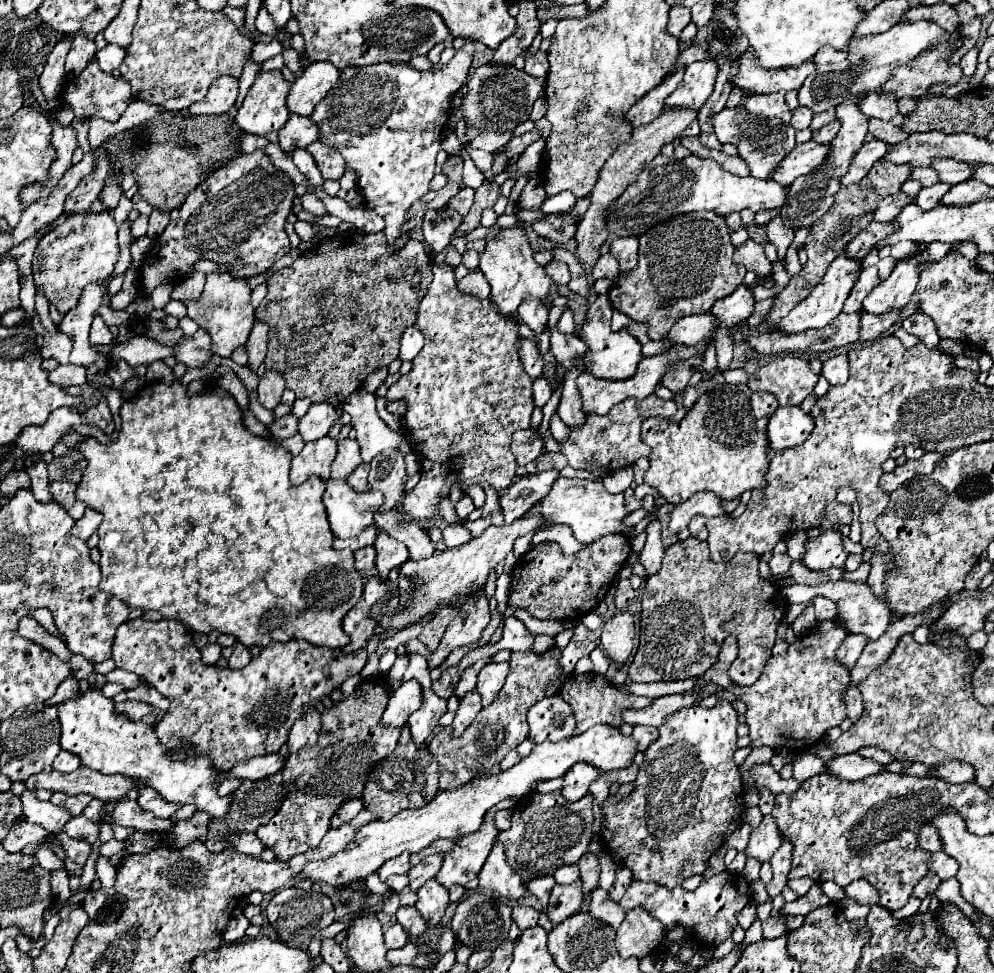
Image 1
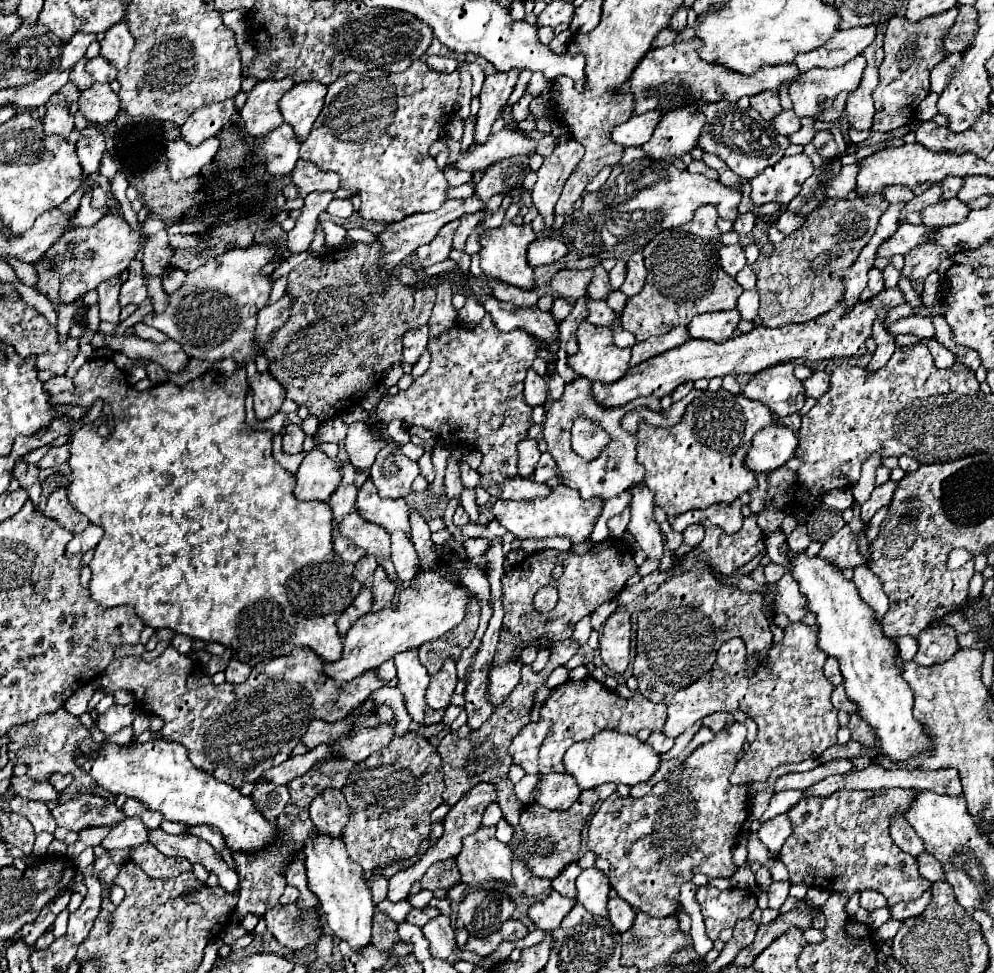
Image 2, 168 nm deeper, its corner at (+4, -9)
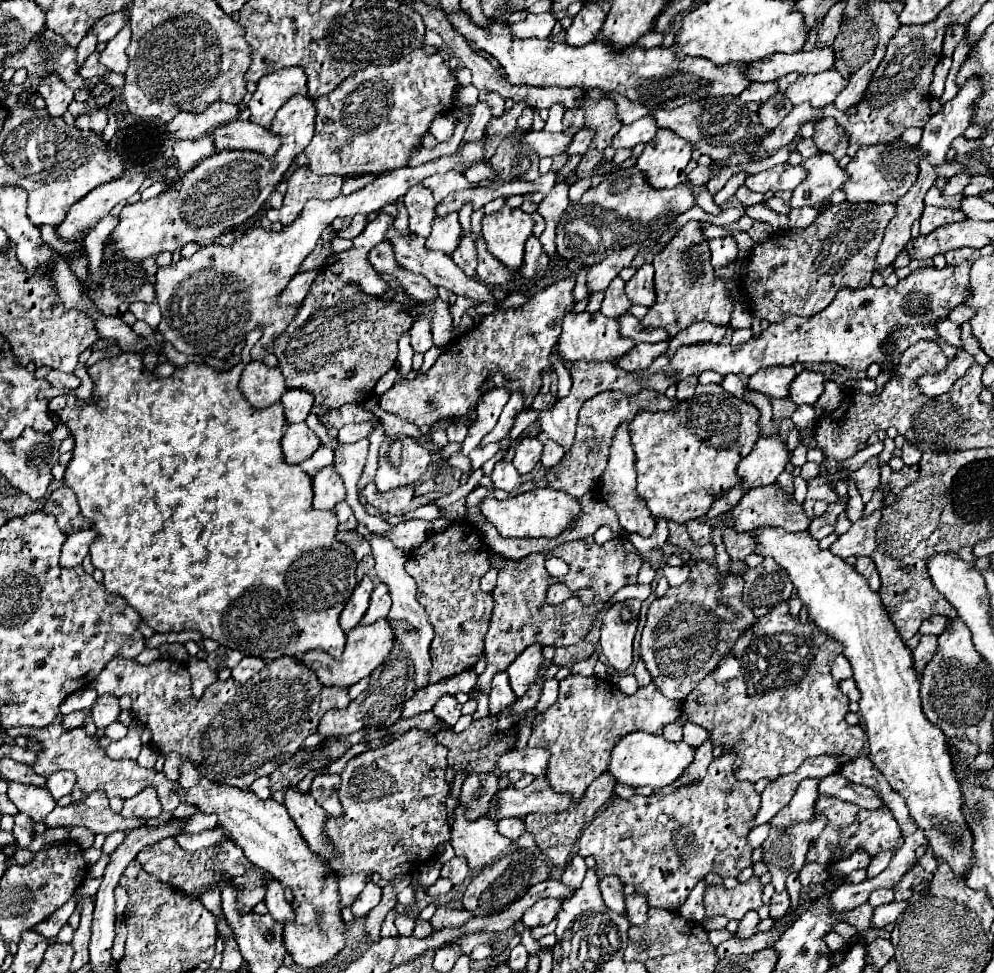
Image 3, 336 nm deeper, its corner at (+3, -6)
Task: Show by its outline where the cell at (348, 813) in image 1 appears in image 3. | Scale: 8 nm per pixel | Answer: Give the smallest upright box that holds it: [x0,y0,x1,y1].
[309,773,341,817]

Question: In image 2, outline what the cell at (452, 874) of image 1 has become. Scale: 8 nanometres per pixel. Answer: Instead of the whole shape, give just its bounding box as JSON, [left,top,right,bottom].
[482,802,502,826]

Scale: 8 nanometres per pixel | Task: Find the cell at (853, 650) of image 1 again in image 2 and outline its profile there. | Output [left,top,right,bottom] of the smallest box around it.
[824,658,842,686]

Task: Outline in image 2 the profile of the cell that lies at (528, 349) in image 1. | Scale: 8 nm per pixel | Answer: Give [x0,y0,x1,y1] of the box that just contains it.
[524,368,546,406]

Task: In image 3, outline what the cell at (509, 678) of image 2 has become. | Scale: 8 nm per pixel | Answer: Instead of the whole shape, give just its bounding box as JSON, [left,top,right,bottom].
[507,645,545,697]

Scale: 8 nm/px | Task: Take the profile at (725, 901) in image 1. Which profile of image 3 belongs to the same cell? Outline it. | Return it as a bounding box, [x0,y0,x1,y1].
[705,875,763,921]

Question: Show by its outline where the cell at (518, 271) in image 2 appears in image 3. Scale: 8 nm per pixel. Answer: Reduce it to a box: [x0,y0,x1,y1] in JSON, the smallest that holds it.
[481,205,531,271]

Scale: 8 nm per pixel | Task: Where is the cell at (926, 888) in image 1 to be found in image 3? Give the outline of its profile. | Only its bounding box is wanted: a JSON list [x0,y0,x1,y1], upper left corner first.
[871,901,907,927]

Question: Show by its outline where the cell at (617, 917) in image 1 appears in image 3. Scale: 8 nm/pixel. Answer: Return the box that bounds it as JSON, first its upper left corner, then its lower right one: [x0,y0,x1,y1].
[627,893,647,925]

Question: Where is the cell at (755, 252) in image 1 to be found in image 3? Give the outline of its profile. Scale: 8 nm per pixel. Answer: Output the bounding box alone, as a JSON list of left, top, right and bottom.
[707,237,737,267]

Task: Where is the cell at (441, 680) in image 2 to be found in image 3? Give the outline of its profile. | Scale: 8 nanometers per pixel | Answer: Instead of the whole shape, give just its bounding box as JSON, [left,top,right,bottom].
[433,695,461,727]

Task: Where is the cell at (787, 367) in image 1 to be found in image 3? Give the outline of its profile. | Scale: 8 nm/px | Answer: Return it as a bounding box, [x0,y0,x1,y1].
[749,365,795,397]

